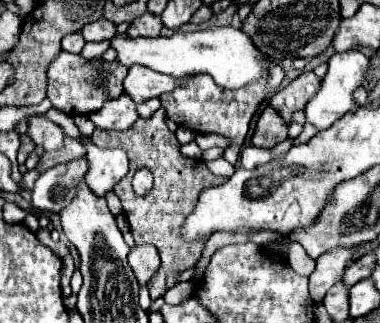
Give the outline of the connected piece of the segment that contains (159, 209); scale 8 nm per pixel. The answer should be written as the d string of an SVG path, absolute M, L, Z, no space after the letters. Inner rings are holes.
M159 109L149 119L139 119L131 129L124 131L103 131L95 129L91 135L91 141L103 149L123 149L129 157L129 173L115 185L115 195L121 199L123 215L129 221L131 233L135 237L135 243L151 243L159 249L161 255L161 267L159 271L149 279L149 295L151 299L159 299L165 295L167 289L177 285L177 275L185 269L193 267L205 247L205 241L195 241L195 245L187 245L187 241L181 239L181 225L187 219L187 215L195 209L197 197L205 187L217 187L227 177L213 175L203 161L189 159L181 155L179 141L173 131L165 125L165 109ZM137 169L149 169L153 173L153 189L147 195L135 195L131 187L131 179Z

